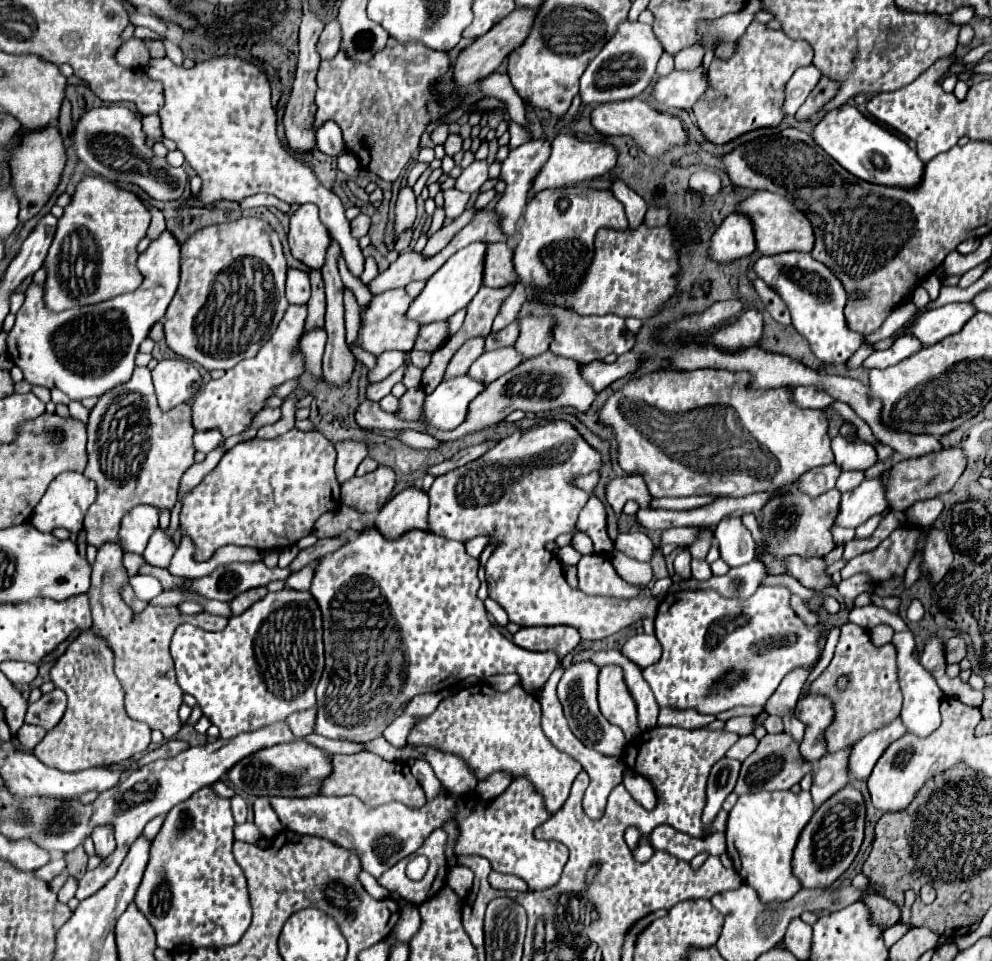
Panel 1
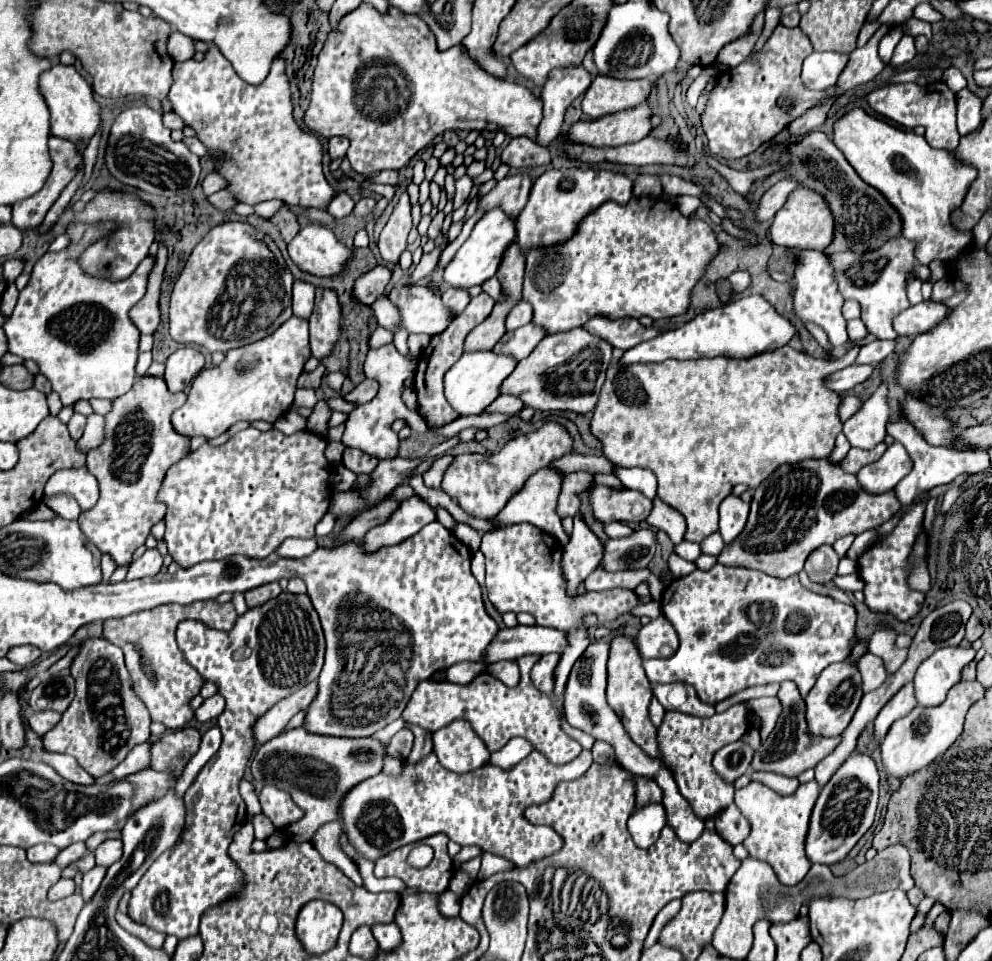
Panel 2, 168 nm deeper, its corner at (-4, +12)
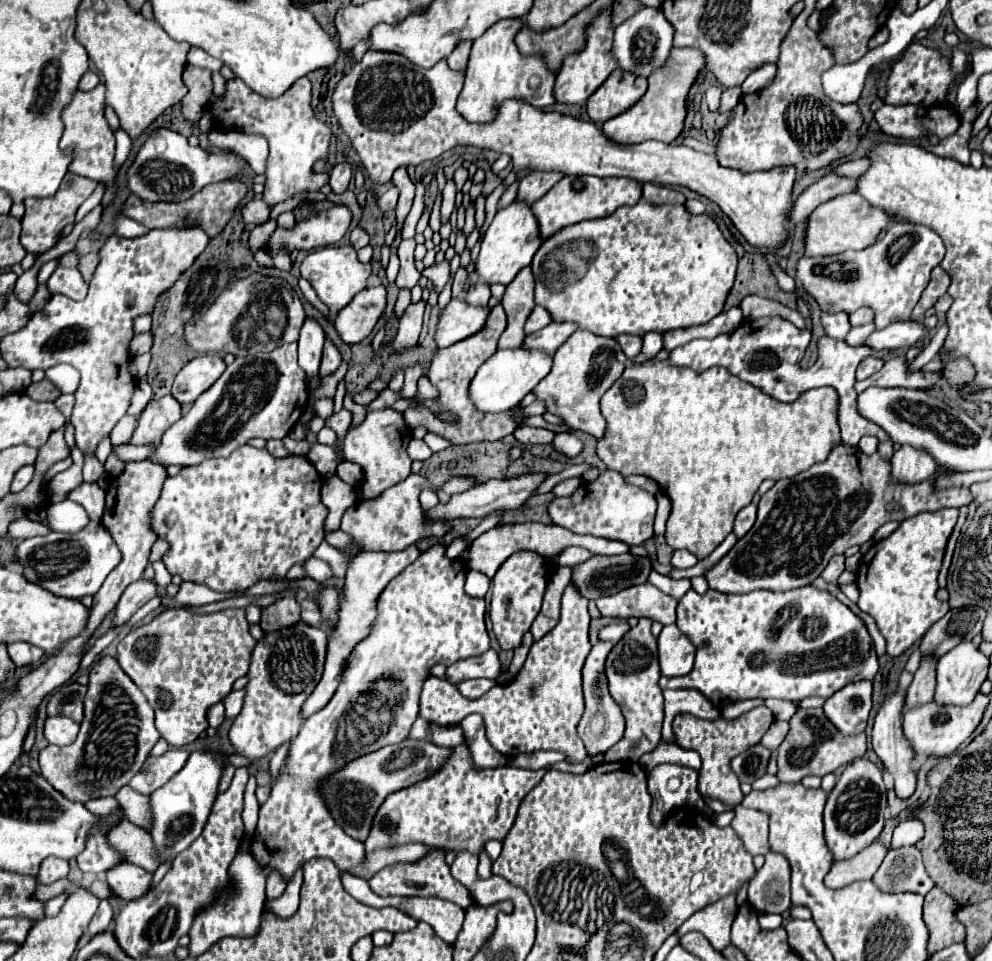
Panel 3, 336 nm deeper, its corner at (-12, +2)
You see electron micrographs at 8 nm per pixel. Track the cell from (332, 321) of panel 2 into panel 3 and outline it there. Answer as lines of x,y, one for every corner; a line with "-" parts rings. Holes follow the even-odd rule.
326,341
324,345
324,357
322,357
322,363
320,363
320,377
328,377
332,375
342,363
342,357
338,353
338,349
332,345
332,341

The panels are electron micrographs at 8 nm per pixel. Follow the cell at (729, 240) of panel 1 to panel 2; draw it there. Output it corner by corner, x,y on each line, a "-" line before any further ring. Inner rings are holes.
778,181
770,191
766,191
762,195
762,199
758,201
756,209
754,209
754,217
756,221
768,221
776,215
776,211
780,209
780,205
784,205
786,197
790,191
794,191
798,185
794,181

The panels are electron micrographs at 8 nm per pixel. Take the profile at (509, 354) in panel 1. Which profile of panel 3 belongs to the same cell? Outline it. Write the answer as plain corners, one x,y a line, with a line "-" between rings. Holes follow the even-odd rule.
552,321
548,327
540,329
538,333
534,335
528,335
524,345
522,347
528,347
528,349
540,349
540,351
546,351
546,353
556,353
556,349
576,331
576,323
556,323

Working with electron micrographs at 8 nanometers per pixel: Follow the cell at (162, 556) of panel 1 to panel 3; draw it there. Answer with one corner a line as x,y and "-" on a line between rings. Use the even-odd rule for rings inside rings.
136,581
132,583
124,595
120,597
116,609
114,609
114,617
112,617
112,629
124,625
144,603
148,603
152,597
156,595
156,583
154,581

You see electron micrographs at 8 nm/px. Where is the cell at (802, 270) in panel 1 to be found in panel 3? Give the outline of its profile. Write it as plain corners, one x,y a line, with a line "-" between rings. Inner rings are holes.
822,313
822,325
828,337
834,337
834,339
844,339
846,333
850,331
850,321
846,313
834,313
834,315

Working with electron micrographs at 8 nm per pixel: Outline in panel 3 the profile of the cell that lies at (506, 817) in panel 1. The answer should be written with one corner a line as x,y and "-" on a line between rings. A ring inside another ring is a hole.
454,747
452,757
436,775
388,795
374,817
370,837
366,839
366,851
416,841
448,847
452,851
464,849
470,853
480,853
486,841
504,841
522,799
540,783
544,773
546,769
528,771
514,765
478,769
472,767
468,747

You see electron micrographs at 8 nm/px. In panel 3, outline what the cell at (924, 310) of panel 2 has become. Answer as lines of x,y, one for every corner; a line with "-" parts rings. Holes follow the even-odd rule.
898,321
884,329
876,329
870,337
866,337
864,345
872,351
898,351
900,347
914,347
924,333
926,329
916,321

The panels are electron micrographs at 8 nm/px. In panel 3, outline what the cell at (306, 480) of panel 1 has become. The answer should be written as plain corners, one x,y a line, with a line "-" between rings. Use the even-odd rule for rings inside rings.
244,445
244,447
236,449
226,459
208,459
208,461
204,461
200,465
194,465
194,467
182,467
176,477
170,477
170,479
164,481
162,495
156,501
154,509
150,511
150,527
156,531
158,539
168,541
168,545
170,545
170,549
162,557
162,563
166,565
170,575
178,575
182,581
192,581
192,583
206,585
206,587
210,587
214,591
220,591
220,593
246,591
248,587
256,585
260,579
268,579
268,581
284,579
286,573
290,571
290,567
308,559
316,551
320,541
324,539
324,519
328,515
328,509
320,501
320,487
322,487
322,477
318,475
314,465
306,457
290,455
286,459
276,459
266,449
256,449
256,447
250,447
250,445

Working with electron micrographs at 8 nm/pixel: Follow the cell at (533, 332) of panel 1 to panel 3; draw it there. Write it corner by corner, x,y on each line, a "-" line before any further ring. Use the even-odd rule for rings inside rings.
640,199
634,207
620,207
610,217
580,221
580,223
574,223
574,225
560,229
556,235
548,237
540,245
540,251
534,255
534,261
532,261
532,271
536,277
534,297
536,297
536,305
542,305
544,309
548,309
552,313
554,321
574,321
582,329
592,331
594,335
616,337
624,331
630,331
632,335
644,335
649,331
664,333
664,331
684,329
684,327
692,327
692,325
702,325
702,323
708,323
712,317
716,317
724,309
724,301
726,301
726,297
734,285
736,267
738,267
736,251
724,239
722,231
718,229
716,221
710,215
692,215
686,211
684,205
652,205
646,199

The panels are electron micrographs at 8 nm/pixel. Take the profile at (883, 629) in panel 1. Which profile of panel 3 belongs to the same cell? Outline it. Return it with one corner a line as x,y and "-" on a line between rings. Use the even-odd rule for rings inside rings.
856,681
848,683
844,689
836,691
824,703
824,713
832,723
844,733
854,735
862,733
868,723
872,709
872,683

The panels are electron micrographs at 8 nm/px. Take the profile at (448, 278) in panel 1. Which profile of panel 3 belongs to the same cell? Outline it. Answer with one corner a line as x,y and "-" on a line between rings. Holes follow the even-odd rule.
514,201
512,205
500,209
496,213
494,221
490,223
486,237
482,241
482,247
480,247
480,257
476,263
476,273
478,273
480,281
484,281
488,285
492,285
492,283
508,285
518,275
520,269
524,269
532,263
532,257
540,245
542,245
542,237
540,237
538,221
528,203

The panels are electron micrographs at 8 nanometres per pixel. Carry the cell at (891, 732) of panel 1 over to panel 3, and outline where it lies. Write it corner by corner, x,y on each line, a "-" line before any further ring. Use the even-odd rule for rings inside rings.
924,655
918,671
914,673
914,681
906,693
906,709
918,705
918,703
928,703
934,697
936,689
936,657

